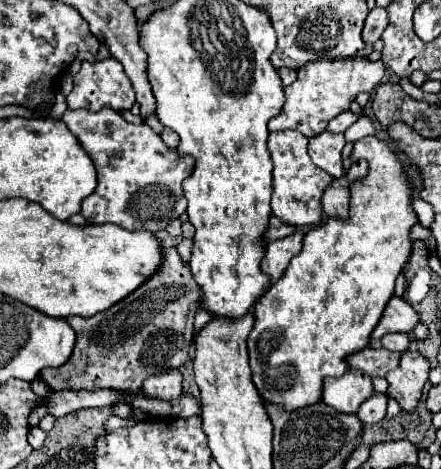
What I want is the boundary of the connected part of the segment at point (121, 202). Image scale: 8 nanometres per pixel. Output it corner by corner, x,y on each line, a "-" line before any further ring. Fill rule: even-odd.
102,107
102,111
66,111
62,121
78,137
98,171
96,191
84,199
82,215
90,223
114,223
128,231
162,231
170,219
186,211
182,181
194,171
194,159
178,155
162,143
146,123
132,125
120,113

